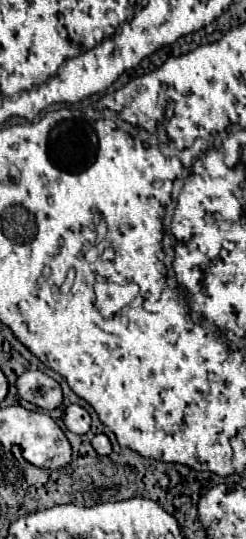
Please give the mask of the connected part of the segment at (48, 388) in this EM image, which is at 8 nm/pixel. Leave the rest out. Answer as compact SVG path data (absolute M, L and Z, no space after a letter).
M25 371L23 375L19 375L17 391L21 399L41 409L55 409L63 399L59 383L49 375L45 375L43 371Z

